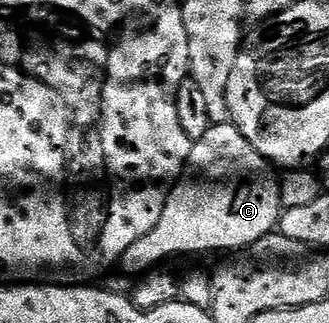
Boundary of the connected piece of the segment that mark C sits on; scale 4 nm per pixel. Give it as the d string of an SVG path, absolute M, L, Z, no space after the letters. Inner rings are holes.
M211 124L204 138L193 141L188 161L191 169L202 172L202 180L186 180L182 178L170 189L166 197L164 214L160 214L160 222L144 238L132 242L128 250L124 250L120 261L125 275L130 278L141 278L153 272L165 262L169 256L190 256L193 252L230 252L233 248L246 250L258 243L260 238L271 235L277 229L278 220L283 214L282 186L279 177L274 177L275 169L269 160L248 142L234 125Z

